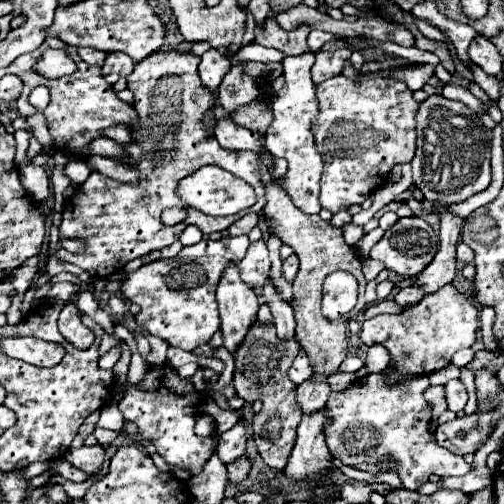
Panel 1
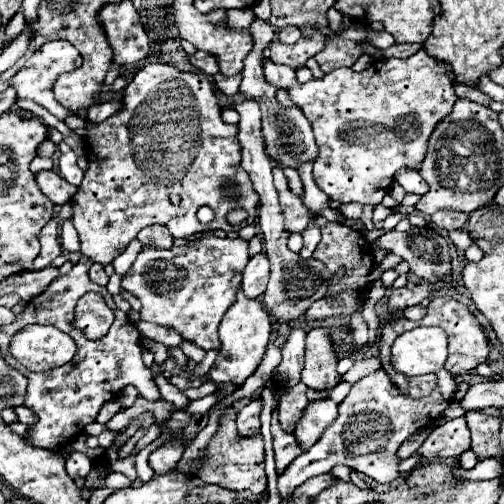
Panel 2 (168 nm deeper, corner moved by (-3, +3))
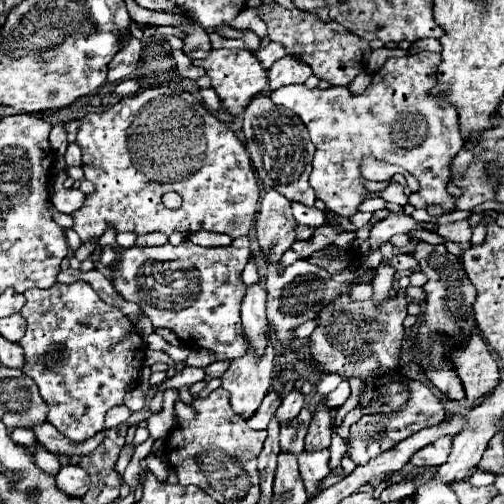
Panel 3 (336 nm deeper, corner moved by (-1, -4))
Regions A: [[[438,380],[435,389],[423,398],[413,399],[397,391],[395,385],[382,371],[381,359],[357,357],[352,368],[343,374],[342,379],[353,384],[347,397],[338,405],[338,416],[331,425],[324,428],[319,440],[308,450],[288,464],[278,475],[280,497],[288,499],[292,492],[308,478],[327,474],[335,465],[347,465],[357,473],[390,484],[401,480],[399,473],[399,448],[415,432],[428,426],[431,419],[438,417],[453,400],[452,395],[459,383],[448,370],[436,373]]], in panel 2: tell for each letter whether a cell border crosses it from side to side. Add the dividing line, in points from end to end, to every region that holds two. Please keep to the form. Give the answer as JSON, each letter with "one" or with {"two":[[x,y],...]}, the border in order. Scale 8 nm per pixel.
{"A":{"two":[[381,370],[378,369],[373,373],[365,375],[353,384]]}}

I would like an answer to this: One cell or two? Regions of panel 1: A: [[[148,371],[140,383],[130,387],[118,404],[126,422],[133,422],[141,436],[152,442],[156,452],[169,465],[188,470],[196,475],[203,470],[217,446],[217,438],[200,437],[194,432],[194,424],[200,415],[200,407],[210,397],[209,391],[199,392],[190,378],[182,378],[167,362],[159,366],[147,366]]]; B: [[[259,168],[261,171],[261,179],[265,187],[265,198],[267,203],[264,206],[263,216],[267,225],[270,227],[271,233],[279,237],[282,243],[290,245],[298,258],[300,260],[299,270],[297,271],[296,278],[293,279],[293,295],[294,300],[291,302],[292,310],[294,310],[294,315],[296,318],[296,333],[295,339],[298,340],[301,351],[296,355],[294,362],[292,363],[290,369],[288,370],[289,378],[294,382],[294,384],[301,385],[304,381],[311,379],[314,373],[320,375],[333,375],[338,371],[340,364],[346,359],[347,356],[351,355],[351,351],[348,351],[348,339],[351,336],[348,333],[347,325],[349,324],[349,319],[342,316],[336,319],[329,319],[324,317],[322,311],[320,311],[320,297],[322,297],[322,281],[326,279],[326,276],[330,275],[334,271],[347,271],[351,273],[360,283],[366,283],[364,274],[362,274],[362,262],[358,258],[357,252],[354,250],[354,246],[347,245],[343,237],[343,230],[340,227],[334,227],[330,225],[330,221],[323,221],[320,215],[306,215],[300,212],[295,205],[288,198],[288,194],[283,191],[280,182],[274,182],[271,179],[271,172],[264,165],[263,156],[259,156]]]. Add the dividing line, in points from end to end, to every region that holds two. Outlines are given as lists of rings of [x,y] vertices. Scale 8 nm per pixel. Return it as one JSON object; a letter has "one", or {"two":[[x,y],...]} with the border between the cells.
{"A":"one","B":{"two":[[301,351],[307,356],[313,373]]}}

